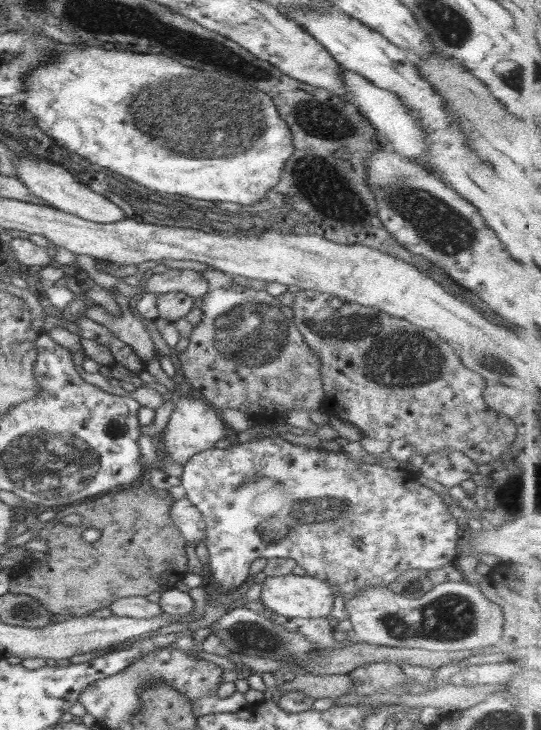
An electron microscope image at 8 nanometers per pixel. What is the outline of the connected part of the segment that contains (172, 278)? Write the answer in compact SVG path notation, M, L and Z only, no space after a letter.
M169 269L164 274L153 274L147 281L148 294L184 292L195 301L208 292L209 284L194 270Z

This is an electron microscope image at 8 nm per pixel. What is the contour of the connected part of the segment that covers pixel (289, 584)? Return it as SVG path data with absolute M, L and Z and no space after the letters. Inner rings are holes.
M293 573L271 577L263 581L260 602L266 609L287 618L331 618L335 595L326 581L312 578L308 575L300 576Z

